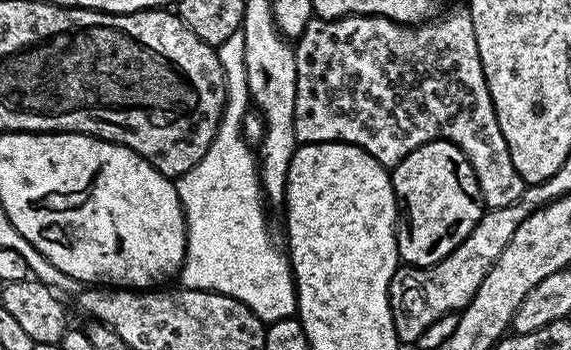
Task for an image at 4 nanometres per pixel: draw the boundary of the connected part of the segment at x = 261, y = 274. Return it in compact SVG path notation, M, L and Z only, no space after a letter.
M241 31L228 35L228 39L223 45L217 46L217 50L226 76L226 108L222 111L222 122L218 125L204 159L200 159L192 171L176 181L182 213L186 216L186 258L180 270L181 284L187 289L208 289L211 293L235 297L263 323L279 321L295 316L296 313L294 275L283 250L281 253L270 242L270 233L266 230L266 213L262 210L264 194L258 179L256 153L242 135L242 117L252 105L244 71L244 35Z

